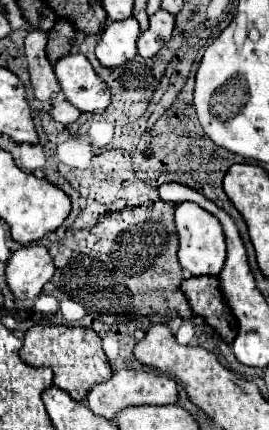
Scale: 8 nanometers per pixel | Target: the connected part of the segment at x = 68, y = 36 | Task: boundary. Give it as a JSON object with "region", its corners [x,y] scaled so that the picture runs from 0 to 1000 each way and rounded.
{"region":[[[219,42],[204,51],[204,60],[182,70],[175,88],[182,88],[182,98],[175,98],[175,135],[182,135],[190,149],[204,149],[212,140],[227,140],[234,130],[249,130],[271,116],[279,65],[264,60],[264,51]]]}

